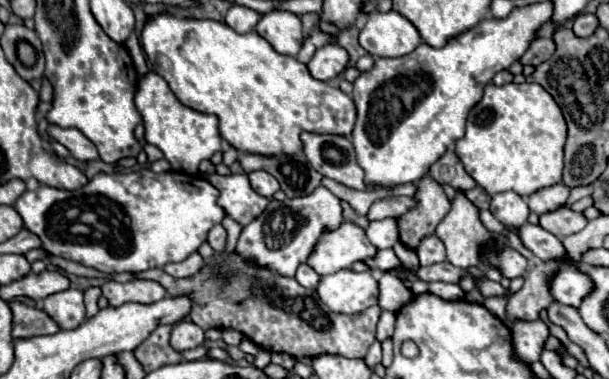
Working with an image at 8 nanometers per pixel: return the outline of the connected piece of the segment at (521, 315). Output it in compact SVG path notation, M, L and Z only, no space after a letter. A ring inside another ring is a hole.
M544 261L530 271L526 271L524 287L514 293L506 303L506 319L508 321L536 321L540 319L540 311L546 309L554 297L548 291L550 275L562 267L556 261Z

